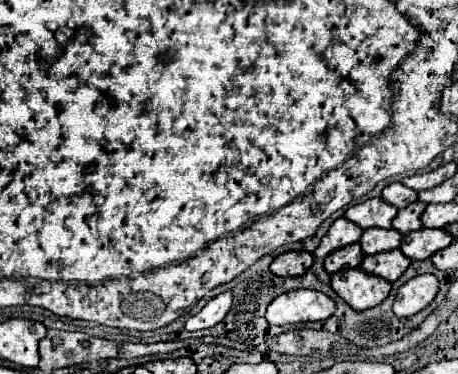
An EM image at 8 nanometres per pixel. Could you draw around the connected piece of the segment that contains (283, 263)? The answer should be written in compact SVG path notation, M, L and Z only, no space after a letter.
M289 251L273 259L271 271L279 277L299 277L313 265L313 255L307 251Z

